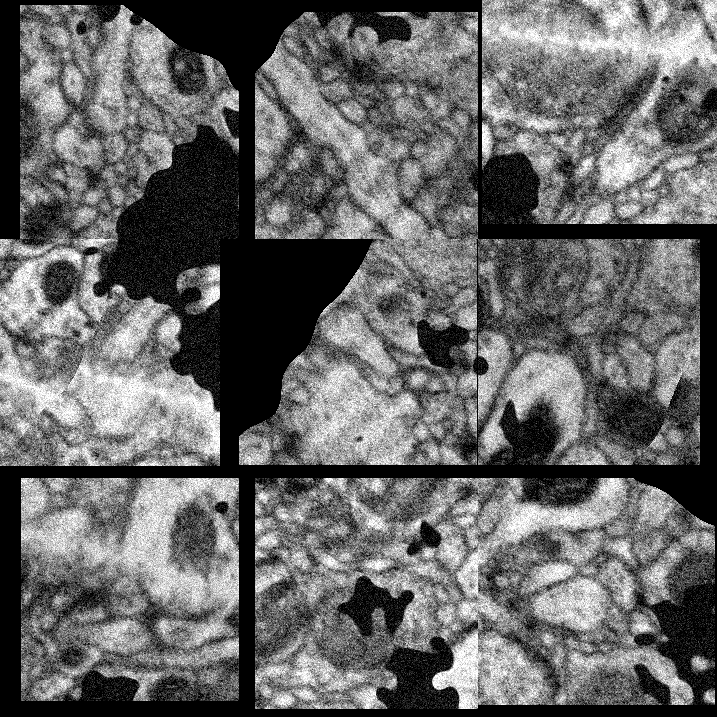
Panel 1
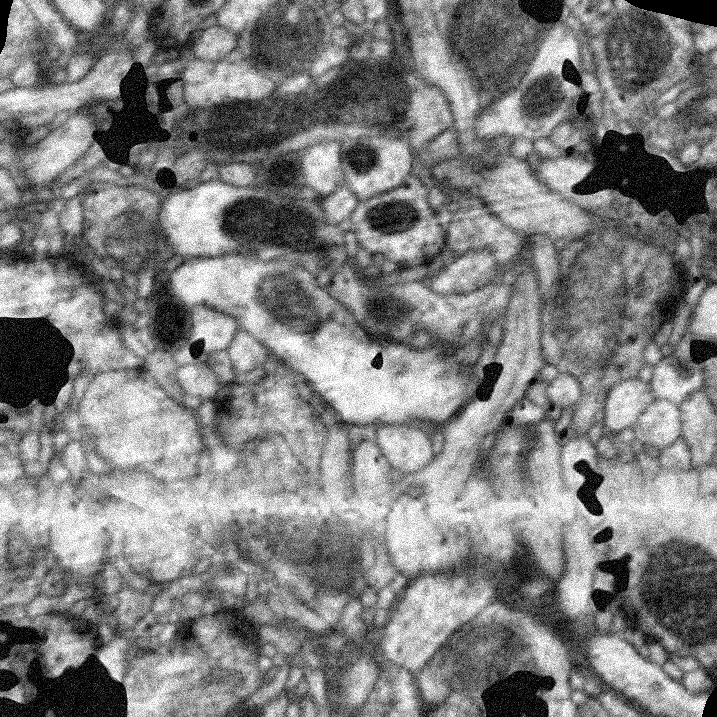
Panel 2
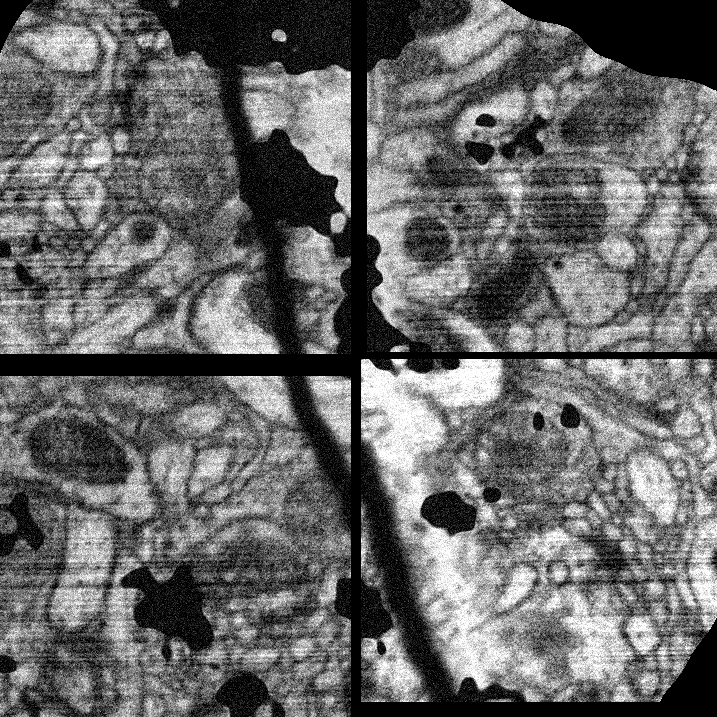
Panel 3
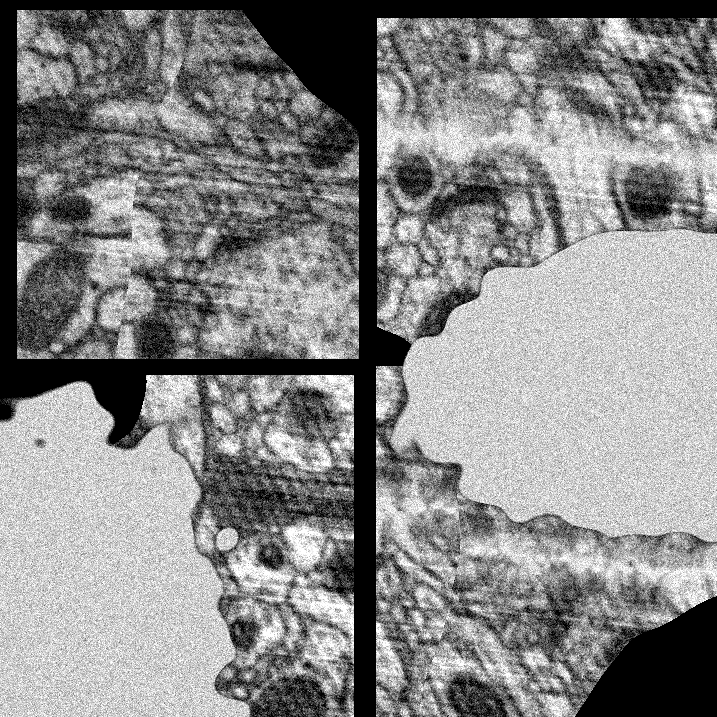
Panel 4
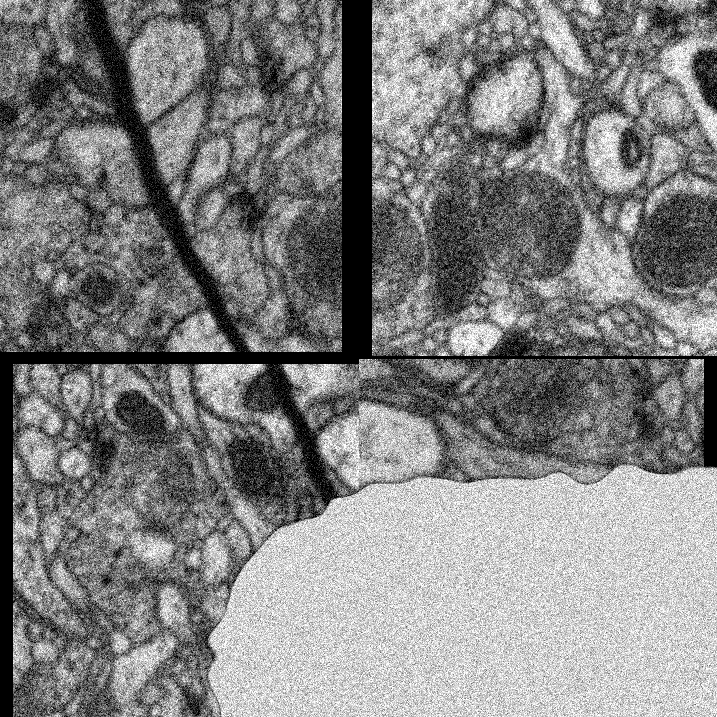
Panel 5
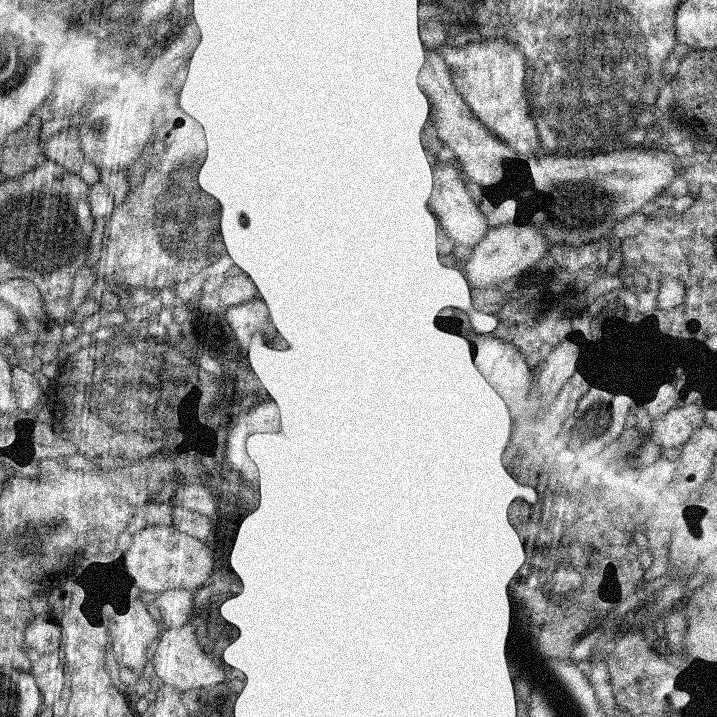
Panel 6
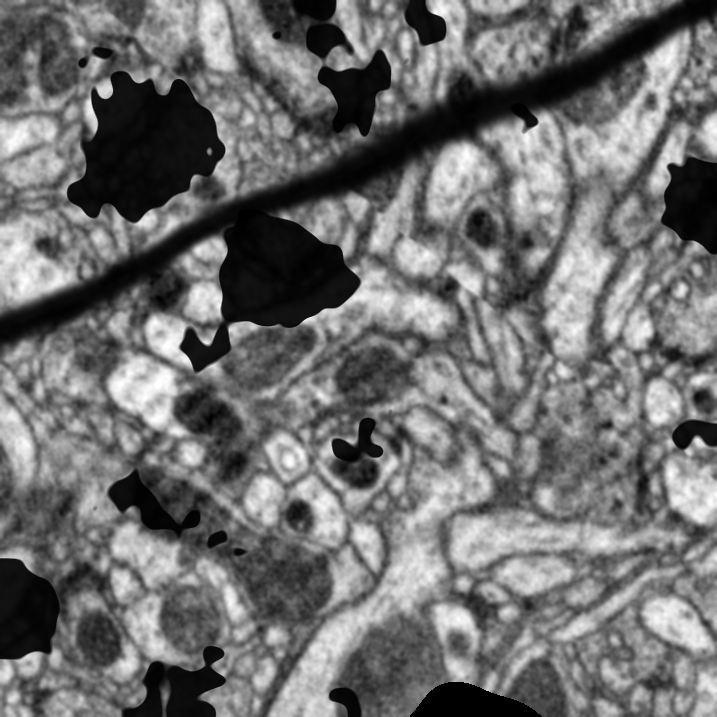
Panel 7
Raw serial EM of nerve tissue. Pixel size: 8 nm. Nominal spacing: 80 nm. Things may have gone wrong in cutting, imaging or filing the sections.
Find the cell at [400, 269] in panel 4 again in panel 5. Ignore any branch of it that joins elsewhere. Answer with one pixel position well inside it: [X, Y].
[46, 380]

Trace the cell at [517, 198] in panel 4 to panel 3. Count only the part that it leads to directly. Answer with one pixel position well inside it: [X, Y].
[142, 237]

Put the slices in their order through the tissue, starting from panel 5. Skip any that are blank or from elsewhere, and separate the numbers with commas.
5, 6, 1, 3, 2, 7, 4

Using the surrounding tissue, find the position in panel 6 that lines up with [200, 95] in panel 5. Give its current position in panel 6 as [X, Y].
[457, 112]

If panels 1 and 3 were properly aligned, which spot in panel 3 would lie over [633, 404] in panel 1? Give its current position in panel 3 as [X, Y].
[521, 298]

